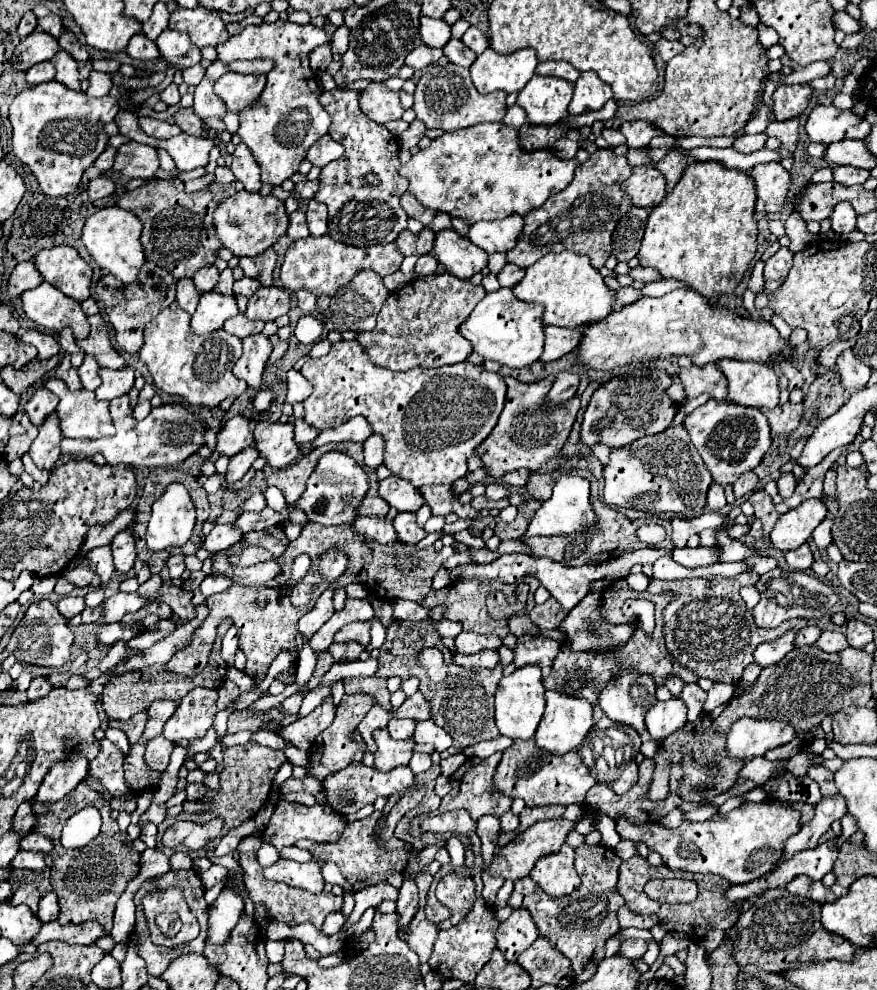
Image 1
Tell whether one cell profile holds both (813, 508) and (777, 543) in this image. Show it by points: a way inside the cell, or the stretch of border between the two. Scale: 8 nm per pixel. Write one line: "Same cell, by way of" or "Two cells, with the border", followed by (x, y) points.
Same cell, by way of (798, 526)

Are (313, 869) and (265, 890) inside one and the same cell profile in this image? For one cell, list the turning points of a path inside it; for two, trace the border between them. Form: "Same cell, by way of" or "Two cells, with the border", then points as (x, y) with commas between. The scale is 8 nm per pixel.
Two cells, with the border (263, 868), (264, 875), (269, 880), (282, 882), (290, 885), (290, 887), (305, 889), (313, 894), (320, 894), (323, 891)

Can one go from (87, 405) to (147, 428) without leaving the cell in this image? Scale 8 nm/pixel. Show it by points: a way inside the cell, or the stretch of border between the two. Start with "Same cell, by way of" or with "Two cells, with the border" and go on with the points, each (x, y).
Two cells, with the border (63, 438), (97, 439), (105, 436), (113, 436), (113, 434), (115, 434), (115, 427), (109, 410), (109, 402)

